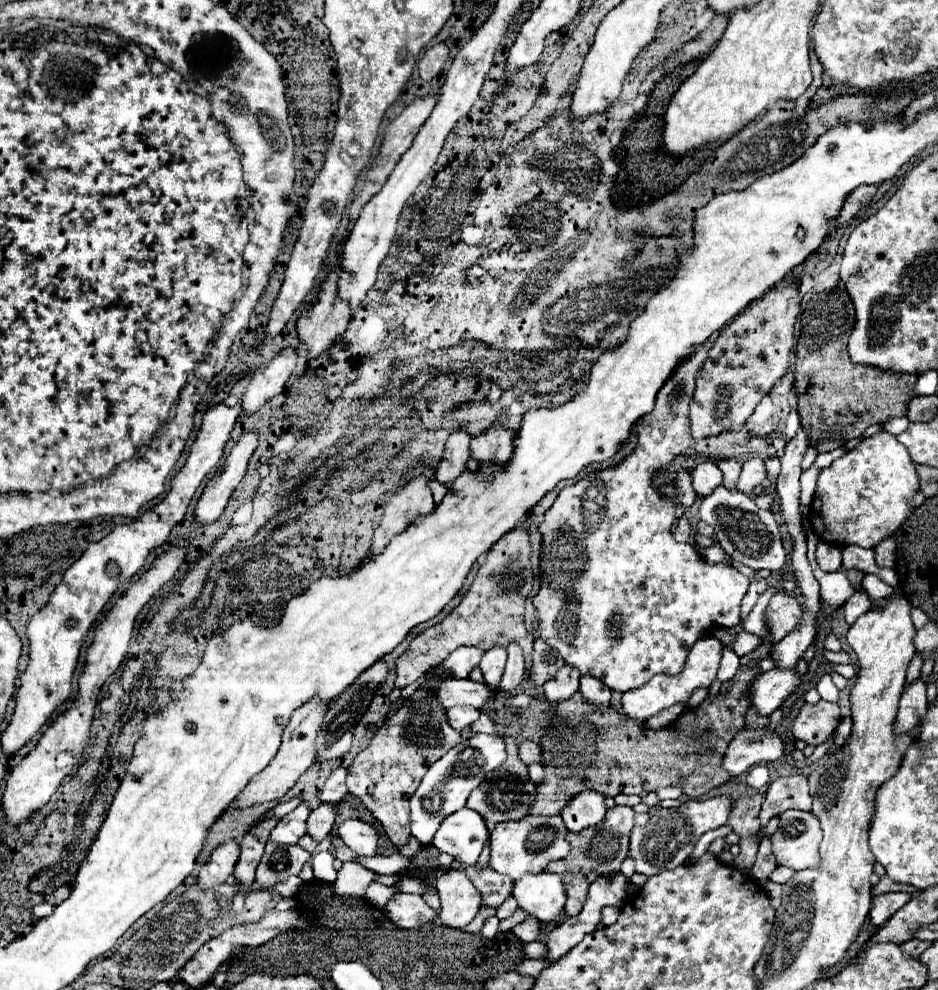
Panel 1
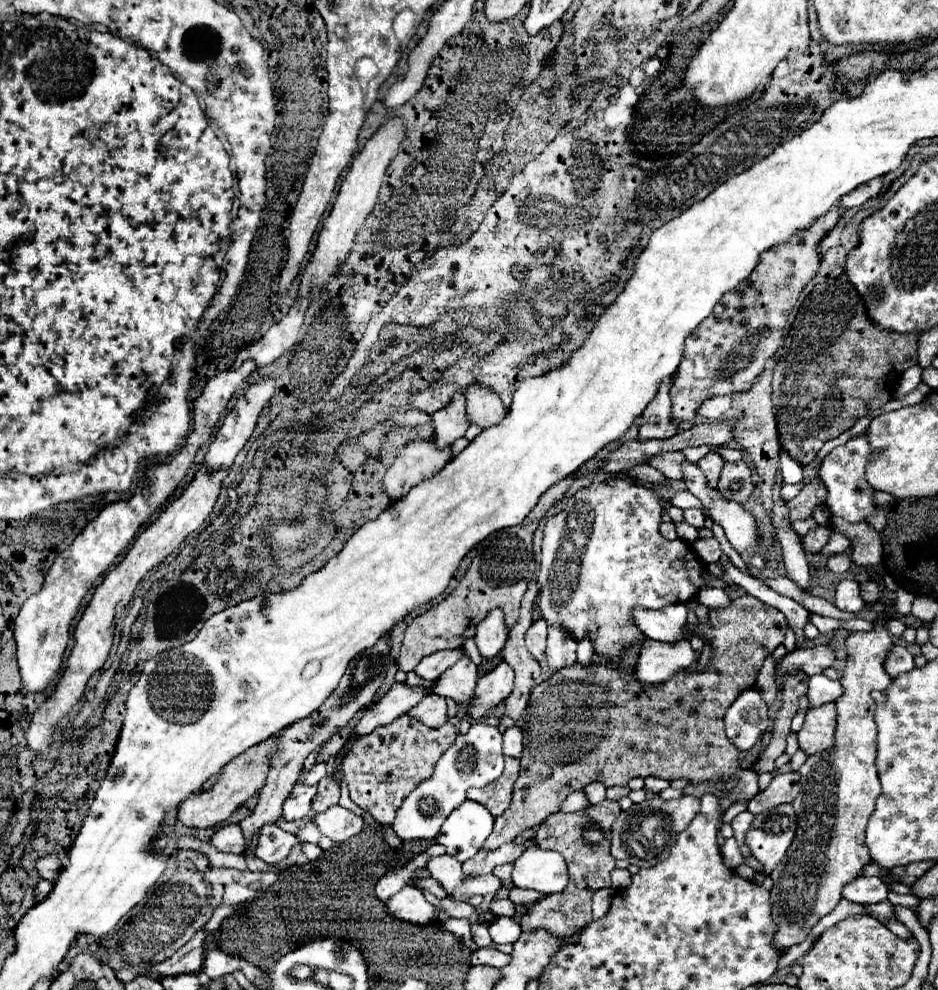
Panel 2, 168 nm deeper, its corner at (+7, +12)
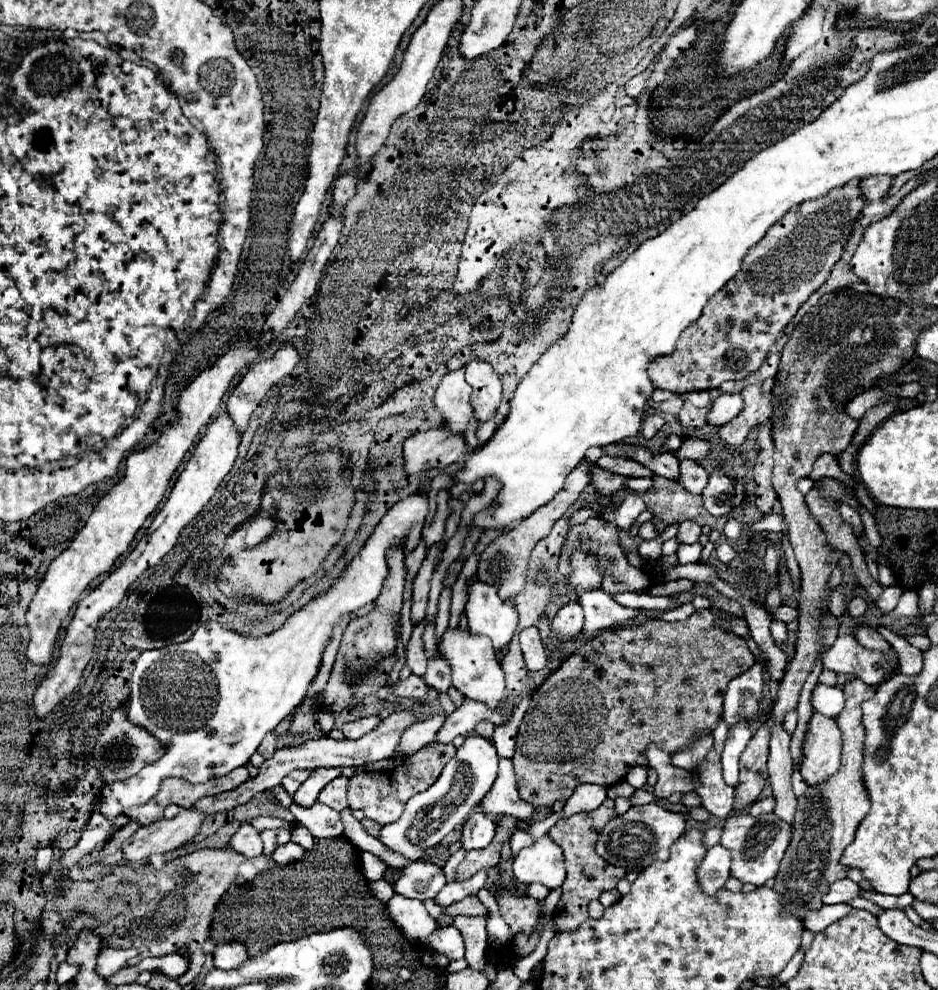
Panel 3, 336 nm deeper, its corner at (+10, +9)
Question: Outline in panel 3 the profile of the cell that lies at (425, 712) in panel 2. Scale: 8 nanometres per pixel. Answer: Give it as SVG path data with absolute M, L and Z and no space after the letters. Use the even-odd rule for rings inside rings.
M401 710L401 712L393 712L391 716L387 716L373 732L365 734L363 738L359 740L343 740L343 742L335 742L331 738L319 738L319 740L309 740L307 744L299 744L297 748L287 748L287 750L277 750L275 754L283 754L283 756L273 756L271 760L265 760L263 766L259 768L259 774L255 778L249 778L247 782L243 782L241 786L237 786L235 790L229 790L229 792L221 792L221 794L215 794L215 796L205 796L201 800L195 802L195 808L201 808L203 812L209 812L209 814L217 814L217 812L225 812L225 810L231 810L239 804L245 804L249 802L257 792L263 792L267 788L273 788L277 784L281 784L281 780L297 770L297 768L309 768L309 770L315 770L315 768L339 768L339 766L363 766L363 764L369 764L369 762L377 762L377 760L383 760L383 758L389 758L393 756L395 748L399 746L399 738L401 734L417 722L417 712L415 710Z

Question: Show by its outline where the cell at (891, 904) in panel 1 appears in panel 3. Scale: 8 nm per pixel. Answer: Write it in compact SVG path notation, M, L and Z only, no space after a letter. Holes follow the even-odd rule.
M849 878L845 880L837 880L827 896L825 896L825 904L839 904L839 902L849 902L853 898L859 898L861 896L861 886Z

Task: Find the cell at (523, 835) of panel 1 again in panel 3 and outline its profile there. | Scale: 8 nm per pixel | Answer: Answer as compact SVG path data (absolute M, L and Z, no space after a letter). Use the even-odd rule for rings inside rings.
M485 868L485 870L473 874L469 880L463 880L463 882L445 884L445 888L435 896L435 902L441 904L441 906L451 906L453 902L463 900L465 896L477 894L485 886L485 880L487 880L487 876L489 876L491 870L495 870L495 868Z

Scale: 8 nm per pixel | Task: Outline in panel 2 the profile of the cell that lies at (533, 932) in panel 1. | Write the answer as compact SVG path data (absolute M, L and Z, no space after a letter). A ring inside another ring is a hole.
M494 899L490 903L490 913L496 917L514 917L514 903L510 899Z

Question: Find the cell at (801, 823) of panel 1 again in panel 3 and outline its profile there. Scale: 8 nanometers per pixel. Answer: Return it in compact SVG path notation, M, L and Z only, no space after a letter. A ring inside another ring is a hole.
M735 814L729 816L723 826L723 838L721 844L731 850L733 864L731 864L731 876L739 878L741 882L751 882L755 886L763 886L769 878L777 876L779 862L789 846L791 838L791 824L781 820L777 814L761 814L761 816L749 816L749 814Z

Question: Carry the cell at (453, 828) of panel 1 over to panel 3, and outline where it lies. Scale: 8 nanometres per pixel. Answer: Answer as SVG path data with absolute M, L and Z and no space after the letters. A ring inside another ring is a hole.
M477 812L471 818L467 818L463 828L459 830L459 842L463 850L475 850L475 848L479 850L493 840L493 834L495 834L495 822L489 816Z

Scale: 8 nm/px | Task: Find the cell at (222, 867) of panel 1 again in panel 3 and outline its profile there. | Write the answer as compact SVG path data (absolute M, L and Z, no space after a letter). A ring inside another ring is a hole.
M241 824L241 828L231 836L229 848L243 854L245 858L253 858L253 856L259 856L263 852L259 832L251 824Z

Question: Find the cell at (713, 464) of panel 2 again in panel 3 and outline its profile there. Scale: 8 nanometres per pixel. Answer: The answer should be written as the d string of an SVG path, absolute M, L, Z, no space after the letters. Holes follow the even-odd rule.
M681 460L681 476L679 476L679 482L685 490L689 490L691 494L701 494L705 484L707 484L707 470L697 464L695 460Z

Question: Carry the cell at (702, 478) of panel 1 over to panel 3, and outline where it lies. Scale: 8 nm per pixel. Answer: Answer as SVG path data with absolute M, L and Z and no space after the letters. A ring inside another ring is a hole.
M601 456L597 460L597 464L601 468L607 468L615 474L621 474L621 476L655 476L647 466L639 464L637 460L629 460L629 458L623 458L623 456Z

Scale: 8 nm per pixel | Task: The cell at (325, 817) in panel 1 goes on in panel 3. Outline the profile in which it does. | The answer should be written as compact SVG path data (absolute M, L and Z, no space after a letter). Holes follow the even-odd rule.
M339 776L335 780L331 780L319 794L319 802L321 804L327 804L331 808L335 808L337 812L341 812L343 808L347 808L347 798L345 798L345 792L347 792L347 778Z

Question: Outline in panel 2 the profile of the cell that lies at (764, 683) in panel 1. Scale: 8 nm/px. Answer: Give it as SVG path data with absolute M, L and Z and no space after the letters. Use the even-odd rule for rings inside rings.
M816 645L812 649L798 649L794 653L788 653L778 663L778 671L792 673L792 669L794 669L794 671L804 671L806 675L816 675L816 673L822 673L826 667L832 667L834 661L836 661L834 647Z

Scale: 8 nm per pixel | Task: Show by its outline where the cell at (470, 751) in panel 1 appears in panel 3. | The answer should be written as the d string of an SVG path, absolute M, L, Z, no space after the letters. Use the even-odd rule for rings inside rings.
M471 734L465 744L457 748L457 754L445 764L441 776L437 778L437 784L417 796L411 796L401 818L383 826L379 834L381 842L411 860L419 860L427 848L437 846L451 830L467 820L467 816L475 810L477 800L481 800L491 790L497 778L497 770L499 756L493 742L479 734Z

